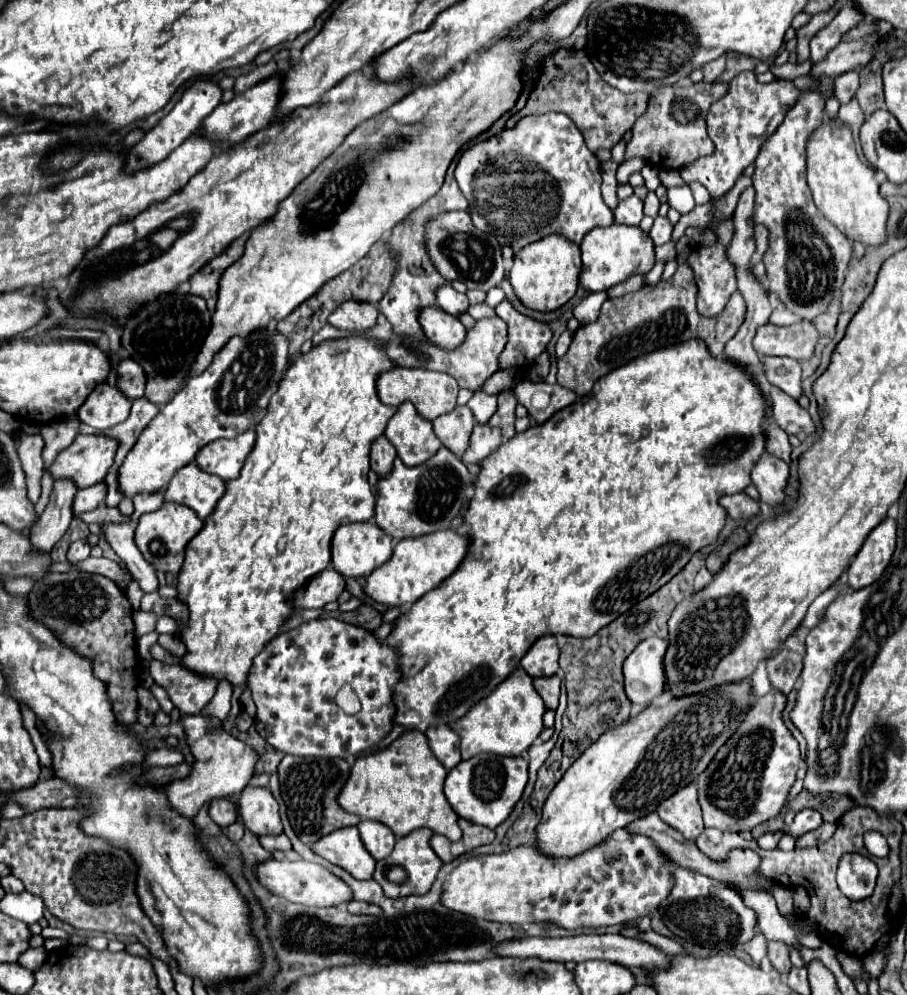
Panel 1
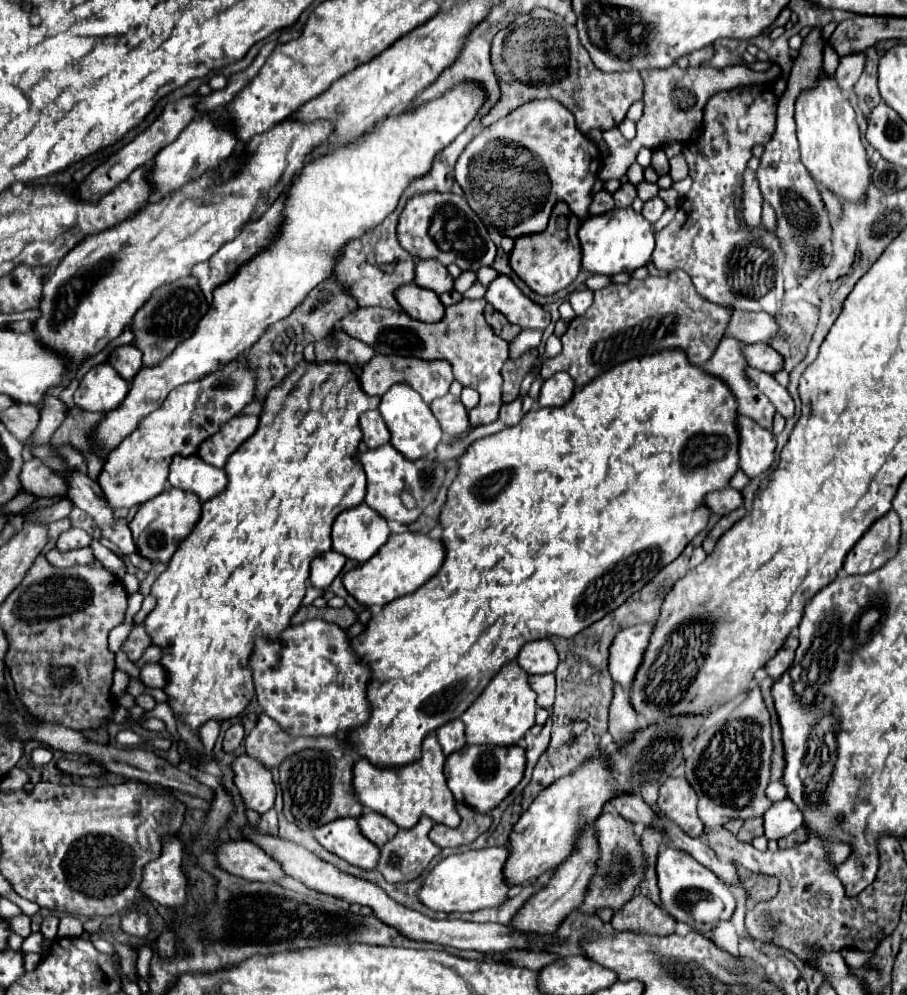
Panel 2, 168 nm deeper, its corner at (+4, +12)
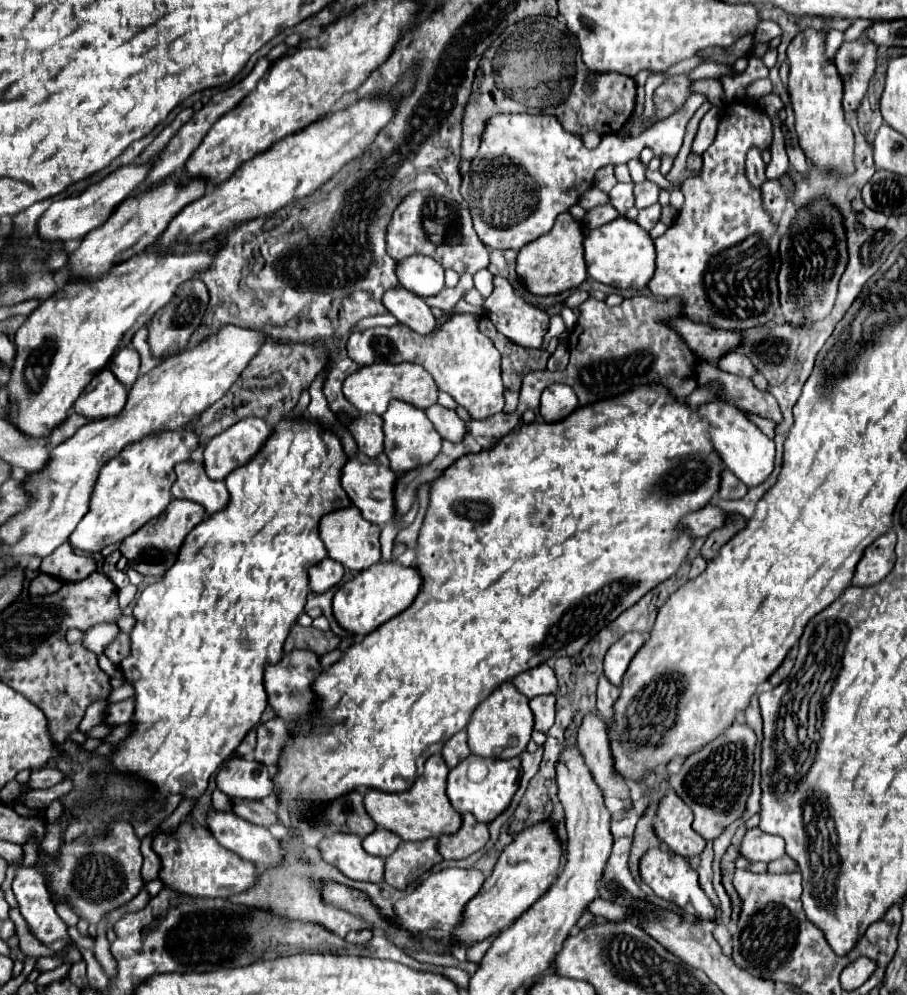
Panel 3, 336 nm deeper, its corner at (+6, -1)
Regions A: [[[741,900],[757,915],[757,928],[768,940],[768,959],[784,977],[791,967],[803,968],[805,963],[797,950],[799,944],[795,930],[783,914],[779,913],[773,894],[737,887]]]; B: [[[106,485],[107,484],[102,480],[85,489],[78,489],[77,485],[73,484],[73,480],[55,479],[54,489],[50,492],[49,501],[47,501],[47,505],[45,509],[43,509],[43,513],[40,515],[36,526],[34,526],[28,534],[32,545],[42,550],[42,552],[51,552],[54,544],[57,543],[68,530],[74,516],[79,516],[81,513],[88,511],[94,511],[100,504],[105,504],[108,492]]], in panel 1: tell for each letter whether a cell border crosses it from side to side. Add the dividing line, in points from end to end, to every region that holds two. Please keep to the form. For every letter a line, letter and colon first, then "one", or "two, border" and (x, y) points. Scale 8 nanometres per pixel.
A: two, border (768, 940), (781, 940), (788, 946), (788, 959), (792, 966)
B: two, border (79, 489), (71, 502), (71, 511), (74, 515)

